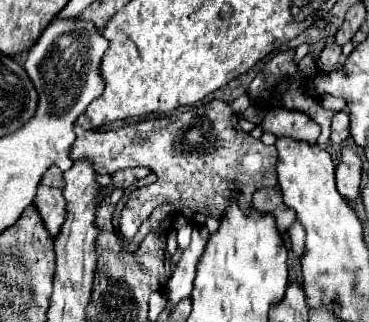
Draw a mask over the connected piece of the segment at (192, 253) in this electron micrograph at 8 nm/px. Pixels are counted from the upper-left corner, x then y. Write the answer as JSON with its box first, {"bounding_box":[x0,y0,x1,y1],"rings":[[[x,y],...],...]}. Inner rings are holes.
{"bounding_box":[167,227,209,303],"rings":[[[195,227],[193,235],[191,235],[191,243],[189,247],[183,251],[181,259],[177,261],[177,265],[173,267],[173,275],[167,283],[167,297],[173,303],[179,303],[183,297],[191,295],[193,289],[193,279],[195,279],[195,271],[197,271],[197,263],[199,257],[207,245],[209,239],[209,231],[205,227]]]}

